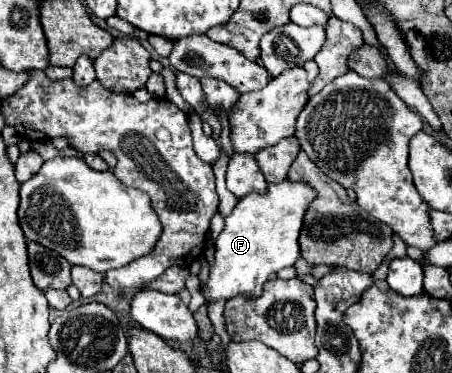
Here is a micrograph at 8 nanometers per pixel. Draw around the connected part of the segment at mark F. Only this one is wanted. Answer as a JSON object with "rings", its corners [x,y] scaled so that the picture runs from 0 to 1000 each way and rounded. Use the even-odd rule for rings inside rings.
{"rings":[[[628,488],[593,493],[588,520],[549,520],[527,536],[513,574],[500,584],[500,606],[478,643],[478,692],[465,724],[465,745],[447,761],[456,804],[509,804],[518,794],[575,794],[580,761],[611,740],[615,724],[650,713],[664,692],[659,633],[673,601],[673,574],[686,542],[699,531],[699,509],[681,488]]]}

